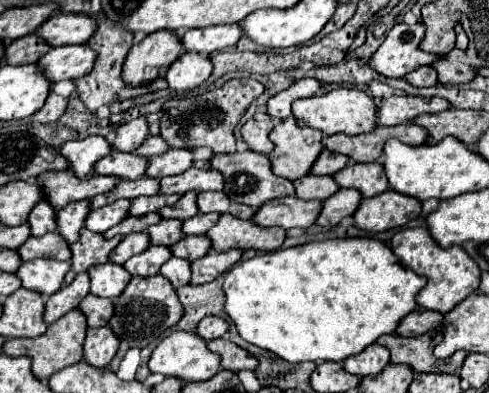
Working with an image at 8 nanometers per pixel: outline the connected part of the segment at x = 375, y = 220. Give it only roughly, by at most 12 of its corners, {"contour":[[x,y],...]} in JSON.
{"contour":[[391,193],[361,201],[355,225],[371,233],[403,227],[421,201]]}

